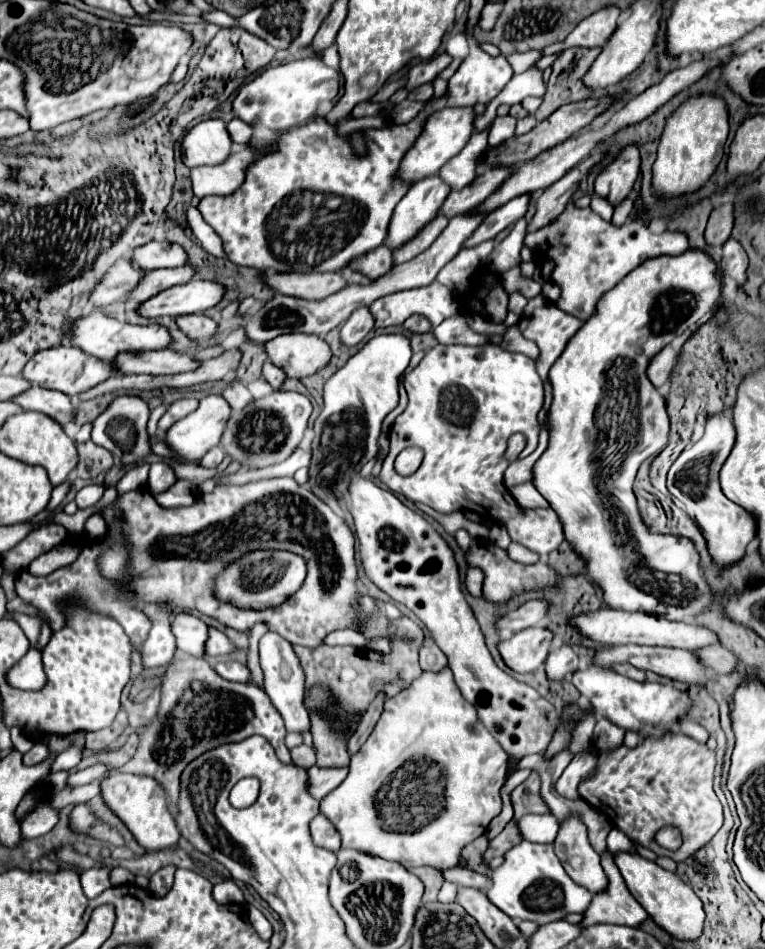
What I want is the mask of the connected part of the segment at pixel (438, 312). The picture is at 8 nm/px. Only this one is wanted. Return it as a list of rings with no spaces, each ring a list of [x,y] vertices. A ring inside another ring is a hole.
[[[434,280],[422,288],[402,290],[379,298],[370,305],[370,314],[376,320],[376,328],[400,326],[412,314],[426,316],[432,326],[438,326],[446,318],[456,316],[458,306],[454,306],[454,296],[450,290]]]

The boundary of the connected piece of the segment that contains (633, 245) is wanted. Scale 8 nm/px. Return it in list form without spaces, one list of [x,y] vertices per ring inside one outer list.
[[[568,206],[558,220],[548,226],[526,234],[524,244],[534,248],[540,256],[548,256],[556,262],[556,270],[552,280],[560,284],[562,296],[556,302],[558,308],[574,314],[576,318],[588,320],[596,300],[610,288],[614,288],[624,274],[630,274],[636,266],[640,266],[648,258],[656,258],[660,254],[676,256],[688,250],[690,238],[684,232],[662,232],[654,234],[642,222],[630,222],[620,228],[602,220],[590,208],[574,208]]]

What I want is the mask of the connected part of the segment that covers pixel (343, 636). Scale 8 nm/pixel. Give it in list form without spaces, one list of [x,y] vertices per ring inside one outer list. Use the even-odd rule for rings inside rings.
[[[334,630],[324,638],[324,644],[328,646],[338,646],[338,644],[352,644],[352,646],[360,646],[360,648],[368,648],[370,640],[364,638],[362,634],[354,632],[354,630]]]

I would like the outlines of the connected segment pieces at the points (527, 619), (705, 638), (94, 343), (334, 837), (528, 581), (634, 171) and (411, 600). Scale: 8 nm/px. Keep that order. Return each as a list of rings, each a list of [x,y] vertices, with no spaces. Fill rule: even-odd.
[[[536,598],[536,600],[528,600],[524,602],[520,608],[516,608],[514,612],[506,614],[500,622],[498,622],[498,628],[500,630],[524,630],[524,628],[530,628],[530,626],[536,626],[538,620],[542,620],[542,616],[548,614],[548,608],[550,608],[550,602],[544,600],[544,598]]]
[[[602,608],[598,612],[576,616],[572,620],[572,624],[582,634],[592,638],[594,642],[614,644],[614,646],[618,646],[618,644],[646,644],[646,646],[670,646],[670,648],[682,648],[682,650],[700,650],[704,646],[720,644],[718,636],[704,626],[672,622],[672,620],[662,618],[662,616],[652,616],[652,614],[644,614],[644,612],[622,612],[622,610]]]
[[[92,312],[82,316],[72,330],[74,336],[74,344],[82,350],[86,350],[88,354],[94,354],[98,358],[106,358],[112,360],[124,352],[150,352],[150,350],[166,350],[170,348],[170,344],[174,342],[174,338],[170,336],[168,328],[162,324],[148,324],[148,326],[138,326],[138,324],[128,324],[128,322],[120,322],[114,320],[102,312]]]
[[[318,814],[310,822],[310,832],[312,832],[312,840],[316,846],[326,848],[330,852],[338,852],[342,848],[340,832],[334,828],[334,824],[324,814]]]
[[[478,542],[470,552],[468,552],[468,562],[470,566],[478,566],[484,570],[484,596],[490,602],[506,602],[512,594],[518,594],[522,590],[534,590],[534,588],[544,588],[544,586],[554,586],[558,582],[558,574],[542,562],[536,562],[532,566],[524,566],[518,562],[512,562],[506,554],[506,550],[498,548],[494,542]]]
[[[628,146],[622,154],[596,178],[596,196],[606,198],[614,208],[620,206],[632,192],[640,176],[640,154],[636,146]]]
[[[356,478],[350,484],[350,500],[352,500],[352,516],[356,526],[356,538],[360,544],[360,562],[366,572],[366,576],[382,590],[386,592],[394,602],[404,604],[410,608],[430,630],[434,642],[440,646],[440,650],[448,656],[448,666],[454,672],[454,680],[462,692],[462,696],[476,706],[478,716],[482,718],[482,724],[498,738],[500,746],[506,750],[508,756],[528,756],[534,752],[542,752],[548,748],[552,734],[558,728],[558,712],[554,706],[542,698],[532,686],[518,682],[516,678],[508,676],[504,670],[500,670],[488,652],[484,644],[484,634],[472,614],[472,608],[466,602],[466,596],[460,586],[460,574],[458,564],[454,558],[452,548],[448,542],[434,530],[426,518],[414,510],[410,510],[406,504],[402,504],[394,492],[380,488],[372,480]]]

